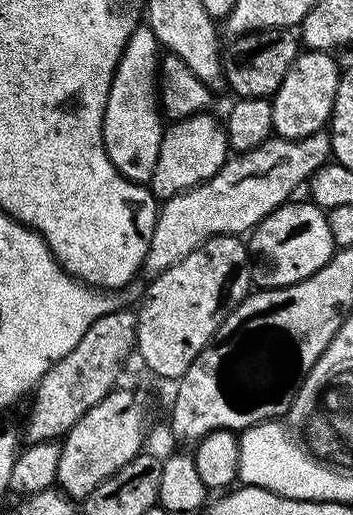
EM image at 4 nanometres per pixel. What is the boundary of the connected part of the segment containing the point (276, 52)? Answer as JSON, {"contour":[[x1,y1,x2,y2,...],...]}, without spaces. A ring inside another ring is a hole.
{"contour":[[292,29,258,30,256,34,242,34,223,58,223,78,237,98,272,99,283,80,293,69,299,53,299,38]]}

